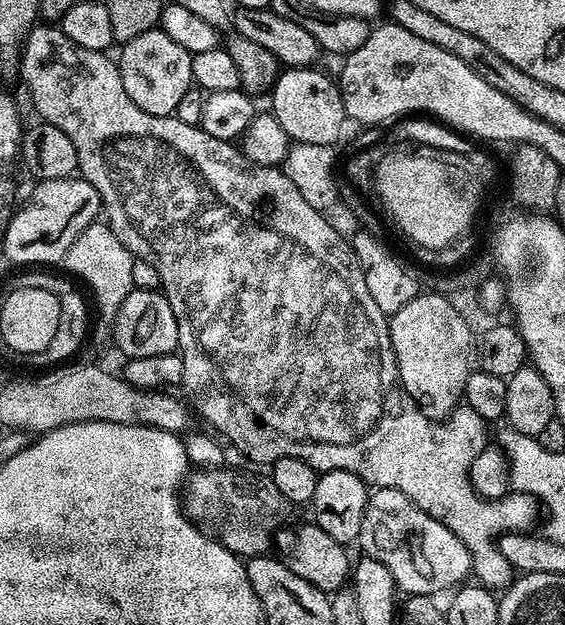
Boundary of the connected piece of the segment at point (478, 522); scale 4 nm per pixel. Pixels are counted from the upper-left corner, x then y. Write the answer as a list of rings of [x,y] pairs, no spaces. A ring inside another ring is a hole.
[[[44,27],[48,29],[33,28],[32,34],[28,36],[28,40],[24,42],[24,48],[20,54],[18,69],[21,69],[24,75],[24,81],[28,84],[28,93],[32,96],[32,105],[36,108],[36,113],[41,122],[58,127],[58,131],[66,131],[70,143],[74,143],[74,151],[78,155],[78,163],[76,164],[79,176],[85,181],[89,181],[94,187],[94,191],[98,191],[100,196],[100,204],[102,206],[103,216],[106,218],[107,225],[112,229],[114,235],[120,240],[129,252],[132,253],[135,260],[150,263],[150,267],[154,267],[154,271],[158,271],[158,279],[160,280],[160,289],[164,298],[170,303],[170,307],[174,311],[174,319],[178,323],[178,352],[182,359],[182,367],[184,368],[183,392],[188,392],[187,400],[190,402],[193,410],[200,409],[200,413],[217,429],[220,433],[228,436],[228,441],[241,453],[244,457],[249,457],[252,461],[264,467],[271,466],[273,461],[282,459],[283,457],[293,457],[294,459],[302,459],[306,463],[310,463],[310,467],[314,467],[320,473],[329,473],[330,471],[350,471],[354,475],[358,475],[363,479],[364,484],[377,489],[397,489],[402,491],[402,495],[406,495],[406,499],[413,501],[419,509],[426,511],[426,515],[430,515],[434,519],[443,521],[446,527],[450,527],[450,531],[454,531],[454,535],[458,535],[458,539],[462,539],[462,543],[468,548],[468,553],[472,556],[472,573],[475,580],[484,588],[493,591],[503,591],[512,584],[514,580],[514,570],[510,562],[504,558],[499,547],[499,540],[507,533],[523,533],[531,530],[531,525],[536,521],[536,509],[538,510],[538,502],[535,497],[531,497],[528,493],[517,493],[509,491],[504,497],[487,498],[481,495],[472,480],[472,464],[474,459],[478,459],[478,455],[484,449],[486,438],[484,438],[484,429],[486,423],[476,414],[473,409],[467,407],[457,407],[448,414],[446,419],[433,419],[426,416],[420,410],[420,406],[412,396],[408,394],[402,387],[396,389],[388,389],[394,385],[394,379],[399,378],[400,372],[396,366],[396,356],[392,354],[392,344],[390,343],[390,335],[388,334],[389,318],[382,311],[378,311],[378,303],[374,303],[374,299],[370,295],[370,287],[366,287],[366,279],[364,271],[360,268],[360,261],[356,258],[356,252],[352,249],[349,238],[338,235],[338,231],[334,231],[331,221],[327,221],[324,214],[314,211],[314,207],[310,207],[310,203],[306,203],[306,199],[302,199],[302,191],[298,191],[298,187],[294,187],[294,183],[290,183],[290,179],[285,175],[283,168],[273,167],[271,165],[254,165],[249,163],[243,152],[233,142],[223,141],[222,139],[214,139],[214,135],[207,133],[205,129],[201,129],[199,125],[191,125],[190,123],[182,123],[176,116],[159,117],[158,115],[150,115],[146,111],[142,111],[142,107],[138,107],[138,103],[134,103],[126,95],[126,87],[122,87],[122,75],[120,74],[120,66],[115,60],[108,58],[109,54],[104,51],[90,51],[86,47],[78,47],[78,43],[74,43],[66,36],[59,27]]]

